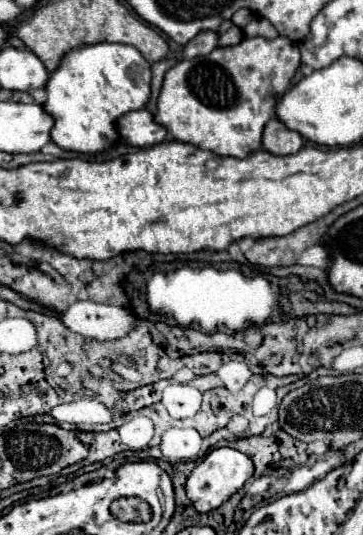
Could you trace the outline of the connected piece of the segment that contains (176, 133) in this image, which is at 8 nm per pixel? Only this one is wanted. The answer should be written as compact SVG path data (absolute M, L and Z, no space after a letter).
M245 37L241 43L231 47L217 47L205 57L195 59L183 59L177 65L173 65L163 79L161 93L157 97L157 111L153 119L161 123L169 137L181 143L195 145L197 149L207 149L217 155L233 155L233 157L245 157L249 149L261 147L261 137L267 121L275 115L275 97L285 93L289 89L293 75L297 73L301 65L299 45L291 41L289 37Z

